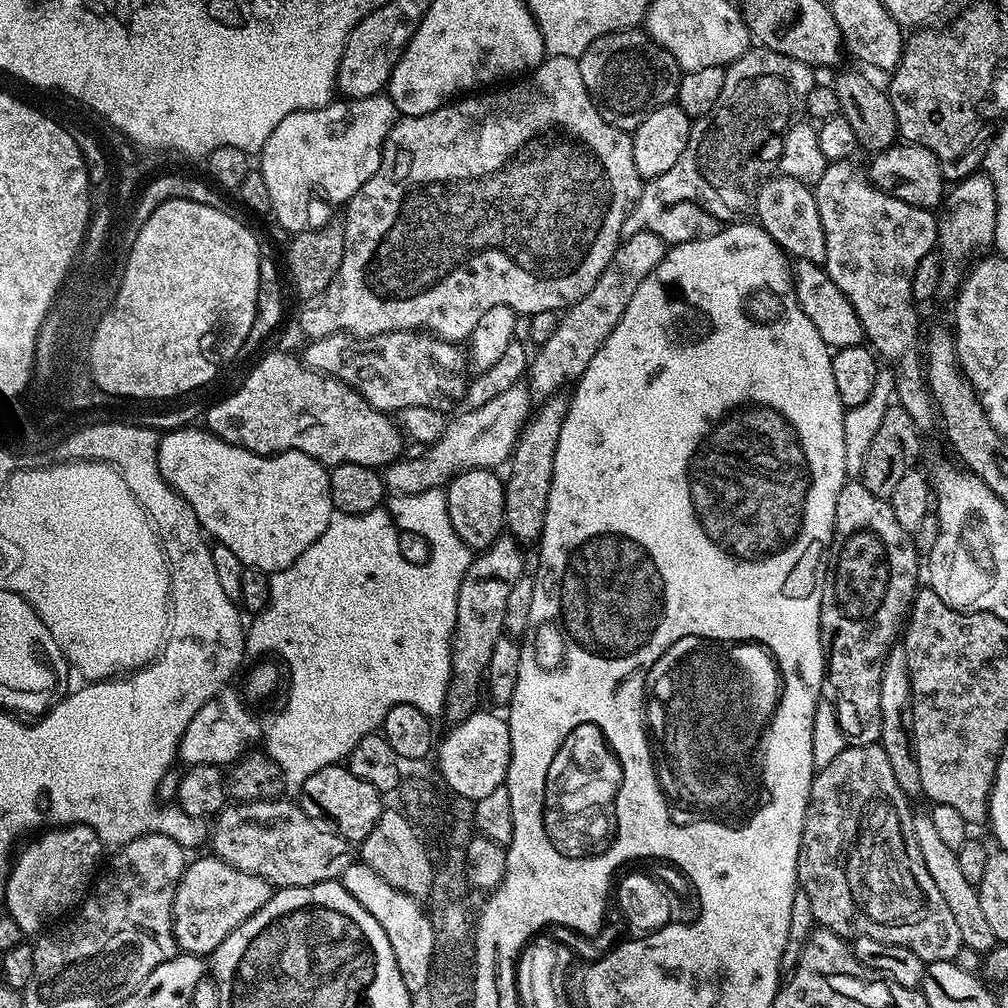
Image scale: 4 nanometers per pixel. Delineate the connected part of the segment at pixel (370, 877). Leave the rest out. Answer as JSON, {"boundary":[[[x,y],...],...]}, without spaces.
{"boundary":[[[353,862],[340,875],[338,883],[371,914],[372,920],[378,922],[382,930],[386,930],[388,945],[390,950],[394,950],[396,969],[402,974],[402,982],[406,982],[406,990],[413,994],[423,993],[428,986],[434,958],[434,930],[425,905],[410,894],[396,890],[390,882],[378,878],[378,874],[374,874],[374,870],[363,862]]]}

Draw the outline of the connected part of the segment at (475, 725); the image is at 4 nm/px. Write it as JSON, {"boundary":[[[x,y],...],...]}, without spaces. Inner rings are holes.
{"boundary":[[[477,710],[468,716],[462,723],[453,725],[444,736],[444,741],[439,741],[438,756],[440,752],[440,774],[448,783],[452,792],[457,792],[464,800],[475,802],[486,798],[486,794],[505,787],[508,778],[508,767],[512,757],[512,742],[508,721],[503,715],[495,716],[492,712]]]}

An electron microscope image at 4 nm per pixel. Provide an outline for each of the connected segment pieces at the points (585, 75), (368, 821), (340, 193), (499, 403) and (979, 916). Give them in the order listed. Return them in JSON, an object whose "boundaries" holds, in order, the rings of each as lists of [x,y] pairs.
{"boundaries":[[[[639,27],[622,28],[618,32],[608,32],[602,38],[594,38],[594,42],[586,46],[586,50],[578,59],[582,70],[582,82],[586,82],[586,90],[602,118],[606,118],[610,126],[618,126],[624,132],[635,132],[651,112],[673,103],[676,99],[682,73],[674,54],[670,54],[670,50],[663,48],[647,31]]],[[[331,764],[306,778],[298,790],[300,809],[326,828],[331,828],[347,840],[359,842],[374,830],[374,822],[386,810],[385,797],[370,782],[362,782],[347,766]]],[[[381,94],[357,100],[336,98],[332,103],[318,106],[314,110],[290,114],[282,118],[278,126],[274,126],[274,130],[259,149],[258,170],[266,182],[266,190],[270,190],[271,215],[276,215],[277,222],[288,234],[295,234],[309,227],[308,207],[312,200],[329,200],[332,204],[343,205],[352,199],[355,192],[378,170],[384,139],[397,119],[396,103],[386,94]]],[[[516,383],[502,394],[495,395],[490,402],[477,408],[469,407],[466,412],[460,416],[460,448],[456,444],[446,444],[447,442],[439,442],[429,447],[428,453],[424,458],[410,458],[404,456],[401,459],[389,464],[383,469],[384,486],[389,493],[395,495],[422,494],[426,490],[434,490],[435,488],[444,488],[454,479],[460,472],[466,470],[474,470],[475,468],[491,468],[499,469],[499,464],[507,465],[509,463],[512,452],[516,448],[516,439],[520,436],[520,431],[524,429],[524,425],[528,423],[528,417],[533,411],[534,404],[528,401],[530,397],[530,388],[527,383]]],[[[927,814],[913,815],[912,821],[914,838],[918,838],[918,850],[922,850],[922,862],[926,862],[926,870],[929,871],[930,878],[934,878],[934,886],[938,886],[950,914],[954,914],[954,923],[958,926],[958,934],[962,934],[964,946],[981,954],[990,951],[996,947],[998,941],[994,929],[988,925],[986,913],[982,910],[979,887],[970,883],[962,874],[957,849],[946,846],[946,842],[937,833],[934,822],[930,822]]]]}

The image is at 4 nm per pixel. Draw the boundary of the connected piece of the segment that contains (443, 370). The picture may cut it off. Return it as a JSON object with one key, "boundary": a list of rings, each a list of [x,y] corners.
{"boundary":[[[419,331],[387,332],[381,336],[356,339],[346,332],[323,336],[309,343],[302,359],[315,372],[349,384],[379,412],[399,413],[412,406],[448,410],[455,400],[463,401],[469,381],[464,378],[466,352],[459,343],[433,338]]]}

